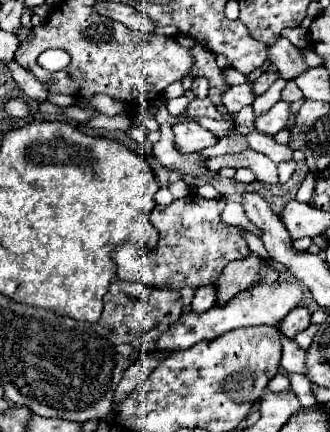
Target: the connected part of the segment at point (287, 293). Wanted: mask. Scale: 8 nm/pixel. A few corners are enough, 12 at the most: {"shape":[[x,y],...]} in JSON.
{"shape":[[294,282],[248,288],[224,306],[182,314],[154,352],[230,330],[278,324],[304,298]]}

